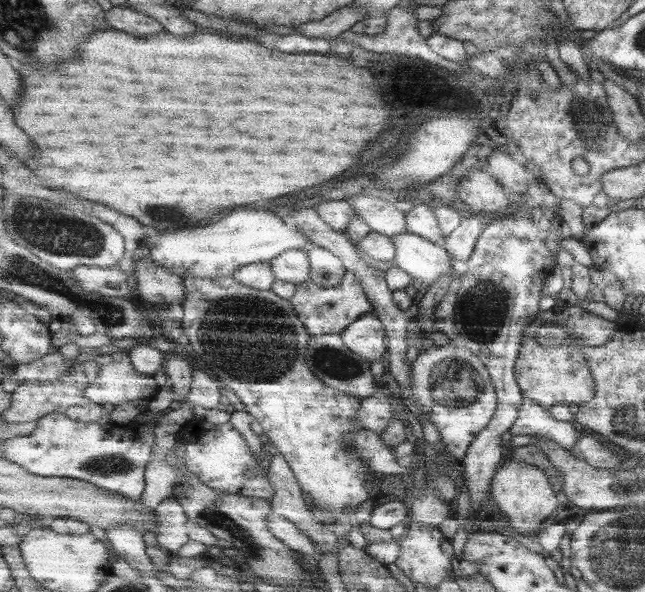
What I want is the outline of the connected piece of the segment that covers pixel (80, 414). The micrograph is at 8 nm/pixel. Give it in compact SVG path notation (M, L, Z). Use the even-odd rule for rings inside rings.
M87 361L75 365L68 375L54 382L30 382L20 385L13 392L12 407L8 408L2 416L8 422L16 424L22 422L38 421L48 414L61 412L70 418L80 422L98 422L104 426L111 424L110 414L104 405L92 402L86 395L85 390L94 382L99 375L101 366L99 362Z

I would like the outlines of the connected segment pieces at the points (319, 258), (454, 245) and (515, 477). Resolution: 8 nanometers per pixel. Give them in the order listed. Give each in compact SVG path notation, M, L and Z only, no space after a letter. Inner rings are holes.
M313 245L308 251L313 266L312 281L325 287L337 287L344 282L349 270L339 256L318 245Z
M478 216L466 218L466 222L462 222L462 228L446 238L444 245L455 260L468 261L477 249L478 236L483 228L482 219Z
M506 460L497 467L492 488L489 490L489 496L500 508L500 513L506 517L504 524L512 527L516 535L526 538L538 537L544 529L544 521L559 505L556 494L557 492L554 492L548 477L540 467L524 462L515 463L511 460Z

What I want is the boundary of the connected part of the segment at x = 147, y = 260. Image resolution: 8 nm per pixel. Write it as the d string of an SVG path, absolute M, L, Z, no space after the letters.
M142 257L135 261L134 270L136 294L153 305L165 307L183 304L186 285L181 274L160 266L152 257Z

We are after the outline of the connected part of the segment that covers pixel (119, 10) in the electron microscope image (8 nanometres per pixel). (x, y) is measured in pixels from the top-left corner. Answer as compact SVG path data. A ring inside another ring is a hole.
M113 7L107 12L107 18L113 28L128 34L138 34L138 38L150 38L154 34L164 32L161 22L130 7Z

